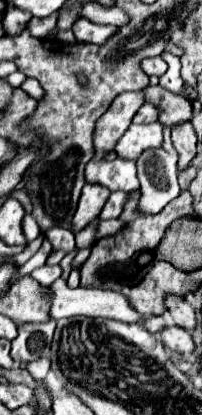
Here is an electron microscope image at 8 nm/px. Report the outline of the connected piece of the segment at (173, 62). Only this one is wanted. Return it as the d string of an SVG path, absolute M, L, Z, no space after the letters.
M163 53L161 56L169 68L164 75L159 77L159 84L175 94L182 95L184 83L180 76L180 58L171 53Z

